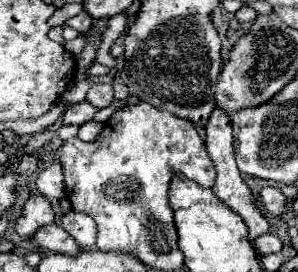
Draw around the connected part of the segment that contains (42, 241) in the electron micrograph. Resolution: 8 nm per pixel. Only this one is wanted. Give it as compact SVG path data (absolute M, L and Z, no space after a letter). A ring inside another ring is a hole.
M57 224L45 226L43 230L39 230L35 234L35 240L41 248L51 250L55 254L63 254L63 256L77 256L81 252L81 246Z

